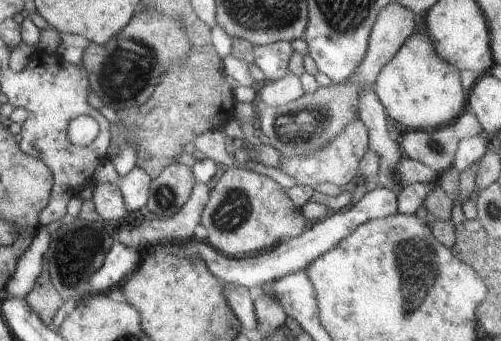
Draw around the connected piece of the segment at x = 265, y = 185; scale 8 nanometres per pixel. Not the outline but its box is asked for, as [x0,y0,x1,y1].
[201,167,307,258]

